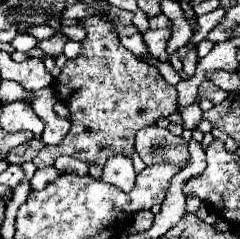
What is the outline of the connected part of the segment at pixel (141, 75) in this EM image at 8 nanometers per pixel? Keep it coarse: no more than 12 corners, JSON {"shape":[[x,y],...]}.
{"shape":[[92,16],[54,90],[72,110],[62,154],[130,156],[136,130],[178,110],[176,88]]}

